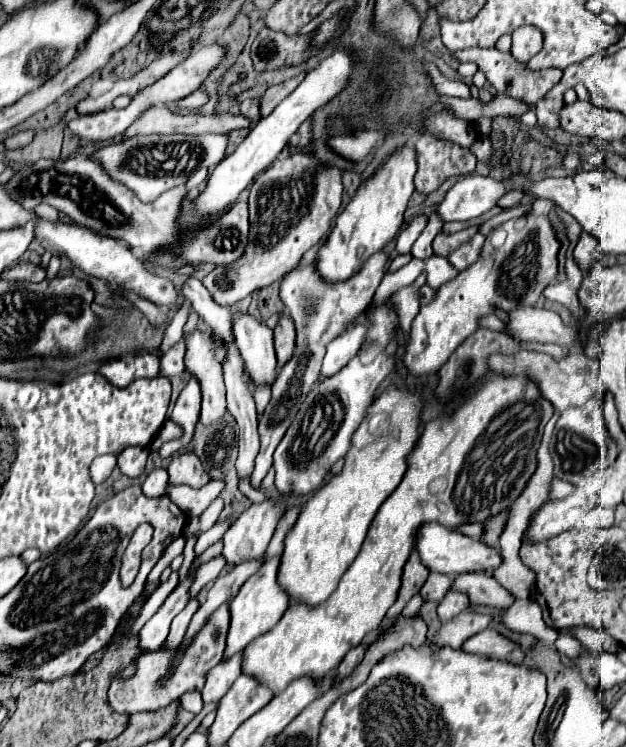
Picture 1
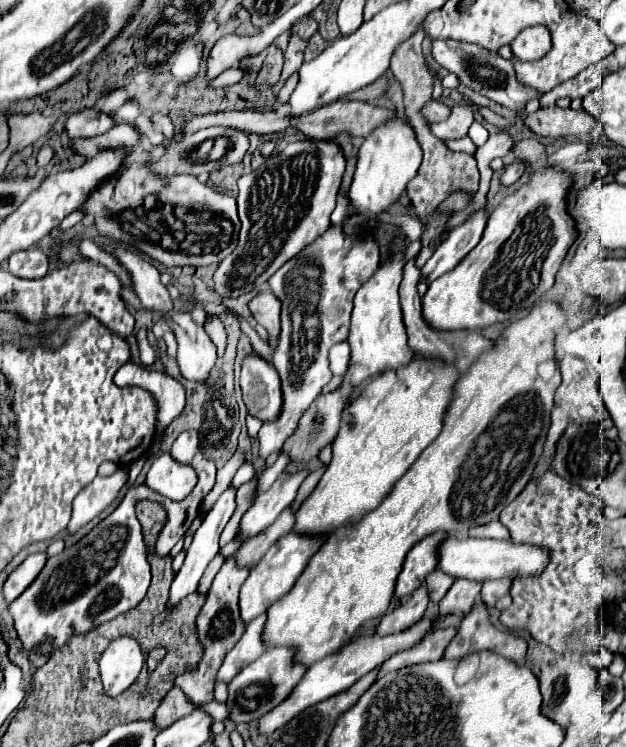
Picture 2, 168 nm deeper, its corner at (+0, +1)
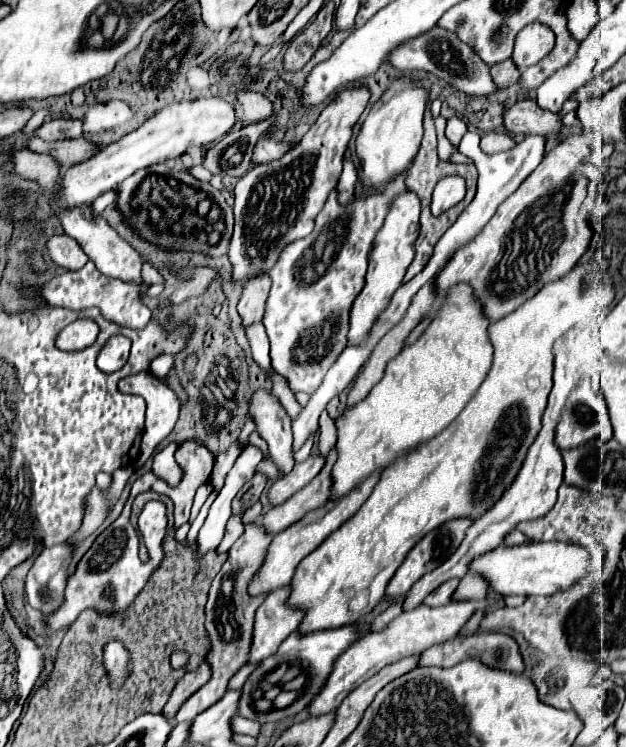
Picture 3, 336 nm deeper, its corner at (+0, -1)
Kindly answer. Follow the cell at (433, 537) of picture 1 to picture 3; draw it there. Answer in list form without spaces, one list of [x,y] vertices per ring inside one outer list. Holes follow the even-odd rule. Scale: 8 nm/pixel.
[[[527,542],[521,546],[497,546],[469,562],[469,572],[479,574],[499,594],[551,596],[569,588],[589,570],[589,552],[567,542]]]

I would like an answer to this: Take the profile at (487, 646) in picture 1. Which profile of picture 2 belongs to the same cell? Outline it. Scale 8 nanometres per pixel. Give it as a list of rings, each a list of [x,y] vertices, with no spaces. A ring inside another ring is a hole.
[[[475,604],[473,612],[467,614],[465,620],[459,624],[457,634],[451,640],[451,646],[445,648],[443,658],[463,658],[479,650],[491,650],[517,664],[523,664],[527,642],[517,634],[511,636],[511,632],[497,630],[489,622],[487,608],[483,604]]]

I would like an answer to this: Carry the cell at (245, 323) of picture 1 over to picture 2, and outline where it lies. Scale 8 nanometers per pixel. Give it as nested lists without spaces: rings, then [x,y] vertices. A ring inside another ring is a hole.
[[[251,354],[243,360],[239,382],[243,390],[243,402],[251,416],[259,418],[261,422],[271,422],[275,416],[279,416],[283,406],[281,382],[271,362]]]

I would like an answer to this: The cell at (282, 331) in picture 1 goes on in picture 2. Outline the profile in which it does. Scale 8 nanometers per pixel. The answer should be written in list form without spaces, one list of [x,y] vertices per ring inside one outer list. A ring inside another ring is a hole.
[[[261,290],[257,296],[251,298],[249,302],[251,316],[257,320],[257,324],[265,326],[269,332],[269,344],[275,348],[277,338],[279,338],[279,312],[281,312],[281,302],[273,296],[269,290]]]

